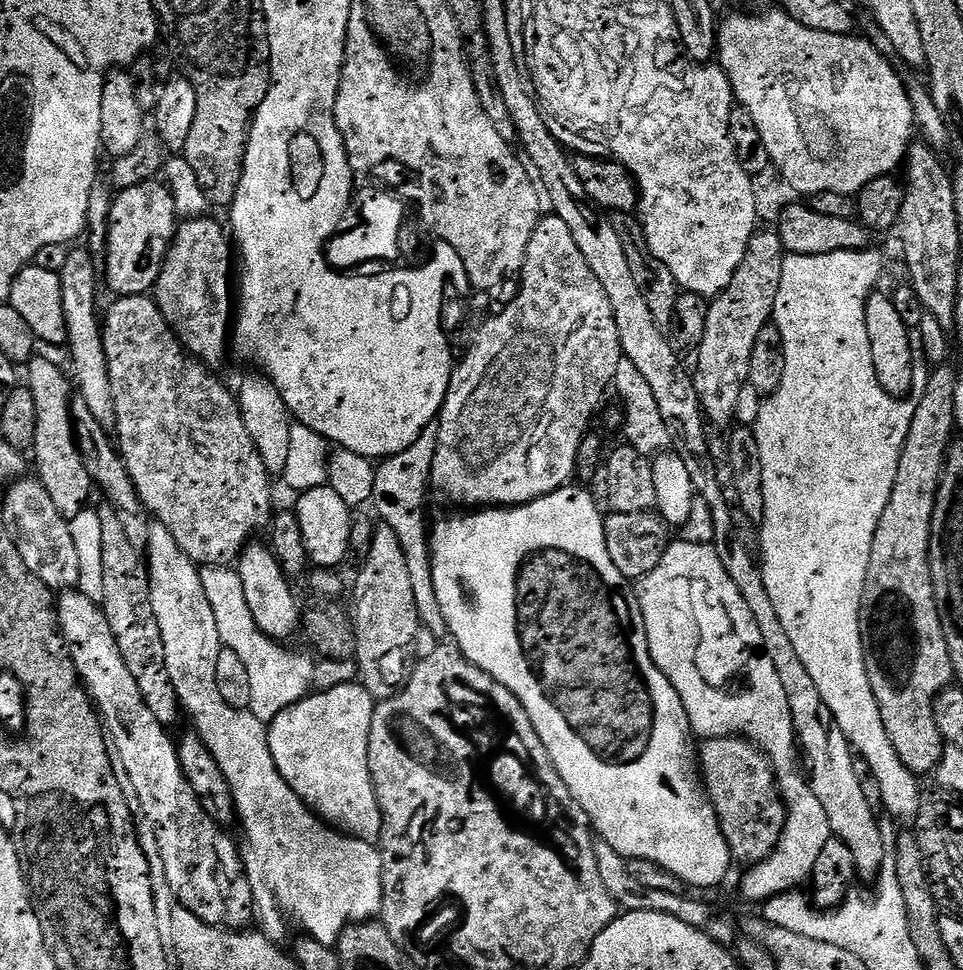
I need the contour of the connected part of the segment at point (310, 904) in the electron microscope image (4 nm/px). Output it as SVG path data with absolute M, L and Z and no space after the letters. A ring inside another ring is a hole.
M155 522L149 523L146 563L148 565L150 602L154 606L154 618L158 618L158 630L162 630L162 646L166 650L168 680L174 682L174 690L176 691L176 697L180 699L181 709L186 713L186 716L192 719L191 727L200 735L202 742L210 750L210 754L214 754L214 762L218 762L218 770L222 770L222 774L232 791L232 801L236 807L235 819L238 821L238 824L240 820L241 826L244 827L244 840L248 843L248 853L245 851L242 859L244 862L244 871L248 873L248 881L252 887L254 916L258 921L259 931L263 932L269 940L284 942L284 939L288 936L288 920L284 916L289 916L301 928L299 931L303 935L310 936L313 940L317 940L323 944L334 946L339 942L341 934L343 934L344 929L349 924L371 921L373 918L379 917L384 911L384 864L380 861L377 845L366 840L359 840L353 836L345 836L343 832L337 832L335 828L325 824L303 800L298 798L298 794L294 794L294 790L290 790L290 786L284 781L282 774L278 774L278 766L274 766L274 758L270 754L270 742L268 741L266 724L259 721L249 710L230 706L226 702L226 698L222 698L222 694L218 694L218 654L222 647L218 632L218 622L214 622L214 610L206 598L206 590L202 586L200 568L186 555L182 550L182 546L178 546L178 542L174 542L174 534L170 534L170 530L166 530L166 526Z

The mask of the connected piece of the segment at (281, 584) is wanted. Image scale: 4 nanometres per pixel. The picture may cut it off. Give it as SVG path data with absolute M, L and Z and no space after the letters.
M267 543L245 544L238 557L234 571L242 578L242 594L246 594L246 606L254 614L254 622L266 635L279 642L288 642L302 624L302 607L292 593L293 581L284 573L280 560L272 553Z

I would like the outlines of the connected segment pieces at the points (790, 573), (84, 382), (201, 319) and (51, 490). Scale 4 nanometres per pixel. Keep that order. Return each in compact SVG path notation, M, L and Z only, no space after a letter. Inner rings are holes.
M873 250L862 252L831 252L830 254L814 254L813 256L793 256L785 255L784 265L780 271L780 285L776 301L772 307L772 320L774 327L780 332L780 346L784 357L784 369L780 375L780 385L775 392L771 393L761 403L758 416L754 425L754 443L758 446L758 454L762 462L762 498L764 499L764 516L758 521L758 535L760 537L760 547L758 549L758 560L762 565L764 580L769 589L776 590L780 584L780 596L778 592L778 607L780 610L780 621L790 634L790 642L794 642L794 650L802 654L808 652L820 652L820 672L818 668L818 683L820 692L824 696L826 706L831 710L836 724L842 730L842 734L848 739L849 745L857 753L864 755L864 760L869 764L874 773L878 786L882 790L880 804L888 807L887 814L893 821L908 820L915 821L920 805L922 787L918 781L917 773L911 772L902 760L898 758L898 752L890 742L886 734L886 728L882 726L882 718L878 710L878 704L874 694L870 690L870 678L866 674L866 662L864 661L864 647L860 637L860 600L864 596L864 583L868 577L868 566L870 564L870 550L874 542L874 534L878 530L878 522L882 518L882 510L890 502L890 494L894 490L894 482L898 478L898 462L906 442L906 434L910 430L910 422L914 418L916 400L912 398L901 398L892 396L889 392L883 392L877 385L874 374L874 362L872 355L866 350L864 339L864 303L872 295L876 284L880 280L880 271L884 264L880 261L880 256Z
M73 247L59 272L62 286L62 310L66 314L66 330L68 331L66 351L72 355L72 368L76 371L74 384L78 389L79 399L86 402L90 414L94 414L94 418L98 418L98 422L105 430L112 430L116 427L116 411L114 410L114 394L110 386L108 363L104 353L102 320L98 312L96 316L98 264L95 264L92 259L94 259L93 253L87 247Z
M207 215L188 218L175 229L164 265L160 268L160 276L156 279L154 299L162 318L166 318L184 351L203 364L217 366L223 362L228 348L230 352L230 317L234 312L234 294L228 290L228 271L234 268L234 248L225 225L223 228L218 221L208 219Z
M43 354L37 355L26 365L28 380L26 386L30 394L34 394L34 410L36 411L36 433L31 451L34 456L34 468L37 468L38 478L46 486L50 498L54 498L54 506L58 506L58 514L69 521L89 507L88 495L94 492L94 485L86 466L80 457L76 439L72 433L72 401L74 388L64 377L64 372L52 360L47 360Z

